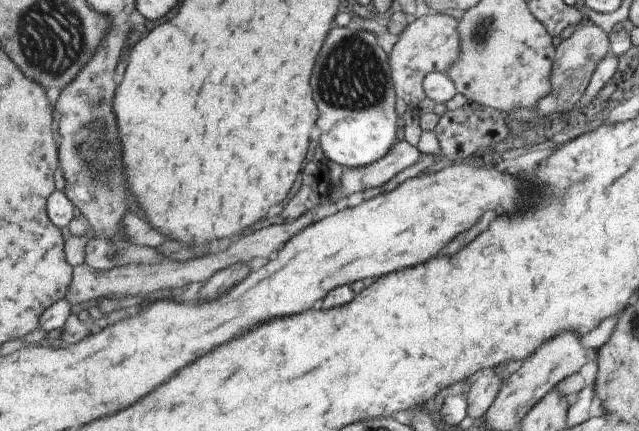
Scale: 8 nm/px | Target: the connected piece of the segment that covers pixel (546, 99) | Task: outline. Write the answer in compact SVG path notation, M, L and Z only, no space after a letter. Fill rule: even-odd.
M579 25L577 30L574 30L568 38L561 40L555 47L554 56L552 56L551 92L538 100L536 108L518 108L518 110L510 112L506 120L508 128L511 129L516 120L534 122L540 118L558 117L559 114L568 112L584 94L596 62L609 53L608 33L596 25Z

